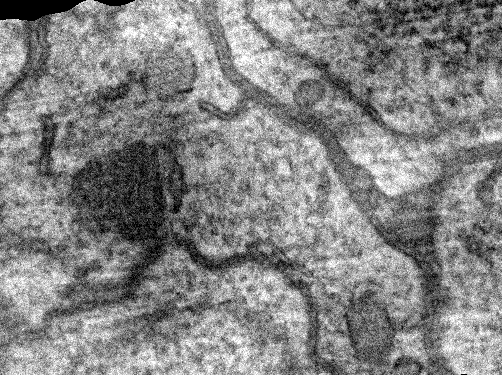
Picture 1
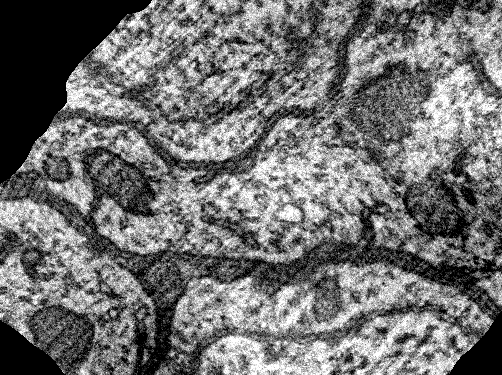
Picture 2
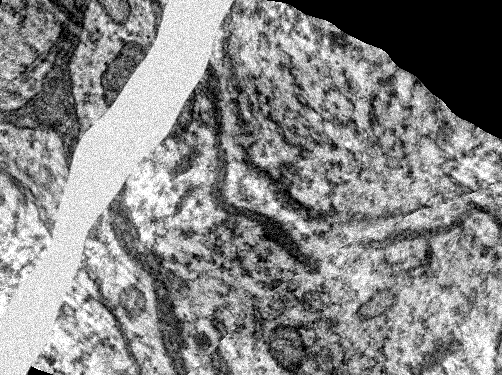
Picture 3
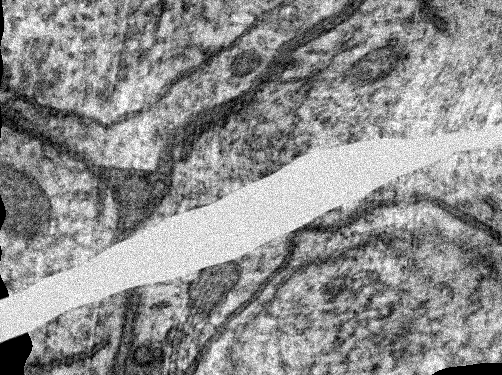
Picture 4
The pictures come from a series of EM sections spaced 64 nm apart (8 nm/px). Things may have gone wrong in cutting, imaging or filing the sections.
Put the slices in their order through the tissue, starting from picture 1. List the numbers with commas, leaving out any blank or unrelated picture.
1, 2, 3, 4

